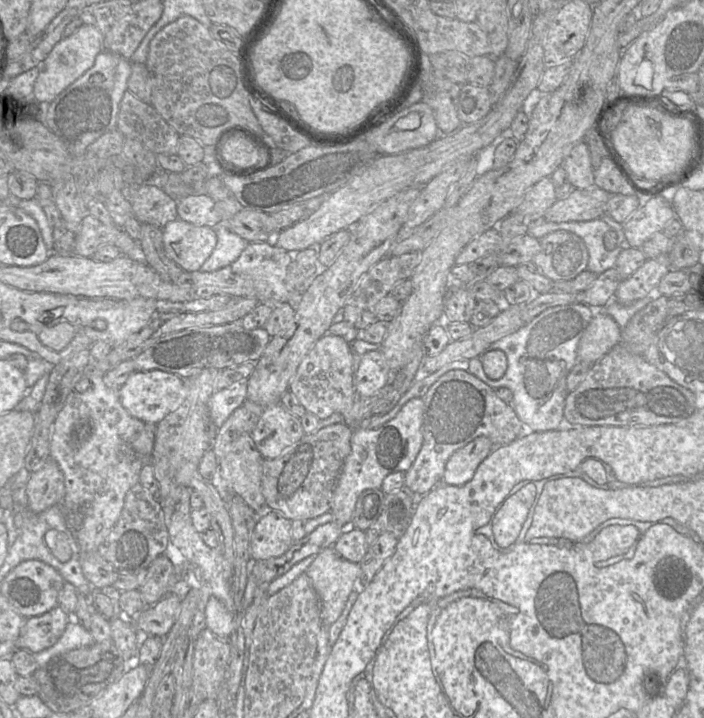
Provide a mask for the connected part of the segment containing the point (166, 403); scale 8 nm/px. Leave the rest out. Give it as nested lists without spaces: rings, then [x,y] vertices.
[[[161,370],[135,371],[117,390],[120,402],[127,412],[144,422],[156,426],[164,417],[174,412],[188,395],[187,379]]]

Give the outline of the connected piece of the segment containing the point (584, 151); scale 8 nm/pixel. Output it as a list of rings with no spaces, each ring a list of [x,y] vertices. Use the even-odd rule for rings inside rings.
[[[583,141],[571,149],[561,166],[574,188],[587,189],[595,185],[589,149]]]

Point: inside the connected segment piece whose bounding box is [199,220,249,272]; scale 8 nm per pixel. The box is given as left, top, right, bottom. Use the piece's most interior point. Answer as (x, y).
(229, 245)

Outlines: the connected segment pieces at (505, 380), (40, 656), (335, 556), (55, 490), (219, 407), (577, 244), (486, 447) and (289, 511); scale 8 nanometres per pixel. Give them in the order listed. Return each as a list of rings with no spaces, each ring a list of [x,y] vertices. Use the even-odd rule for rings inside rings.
[[[650,292],[646,297],[631,305],[610,301],[604,309],[590,308],[583,303],[573,303],[546,309],[518,331],[492,343],[488,350],[502,350],[507,356],[507,371],[502,378],[493,380],[484,372],[481,356],[469,360],[468,371],[487,385],[497,390],[506,387],[513,393],[512,407],[518,418],[534,432],[557,430],[563,427],[564,404],[568,394],[566,378],[577,362],[577,347],[583,331],[596,310],[611,316],[620,329],[631,317],[652,300],[660,296]]]
[[[72,619],[68,623],[62,636],[53,646],[32,655],[37,667],[42,667],[56,656],[70,650],[92,645],[93,643],[94,640],[90,631]]]
[[[333,547],[321,551],[305,571],[319,596],[324,627],[341,615],[350,593],[360,585],[360,572],[358,563],[343,559]]]
[[[51,458],[30,476],[25,484],[28,507],[40,513],[51,506],[59,505],[65,495],[64,475],[58,464]]]
[[[242,379],[229,387],[216,390],[208,401],[210,417],[215,427],[220,428],[228,417],[247,399],[247,380]]]
[[[556,231],[542,237],[532,262],[552,281],[572,280],[587,269],[589,254],[584,241],[574,233]]]
[[[479,436],[456,450],[446,463],[441,483],[461,486],[469,482],[494,447],[489,438]]]
[[[337,423],[319,428],[303,437],[287,451],[275,459],[264,459],[261,491],[268,511],[280,512],[289,520],[310,520],[332,509],[332,498],[344,462],[351,452],[353,429],[345,423]]]

